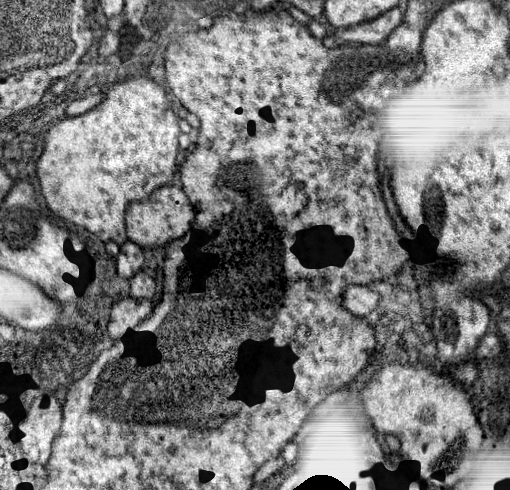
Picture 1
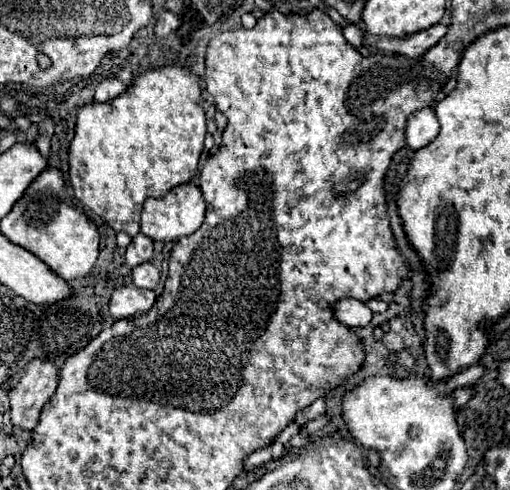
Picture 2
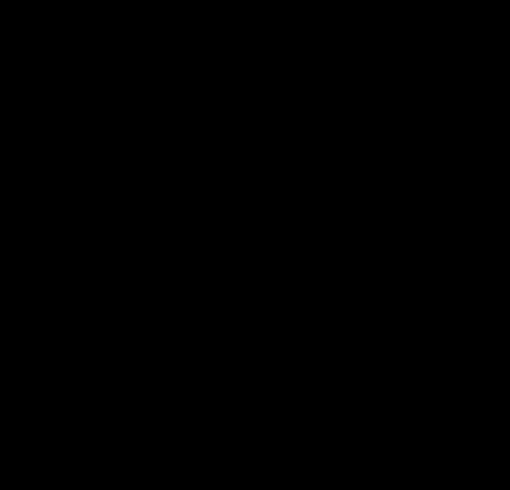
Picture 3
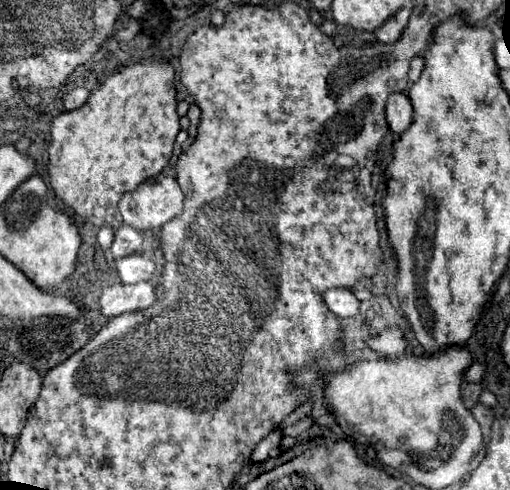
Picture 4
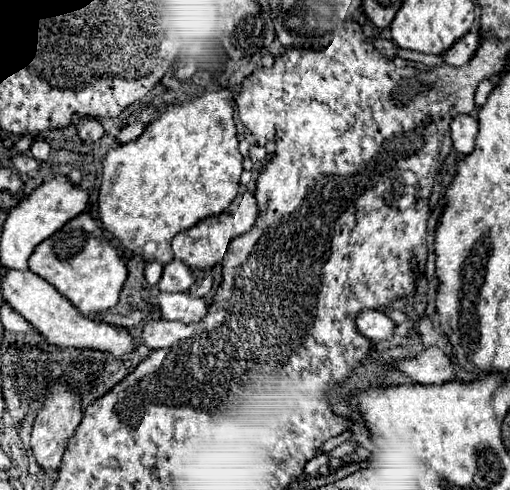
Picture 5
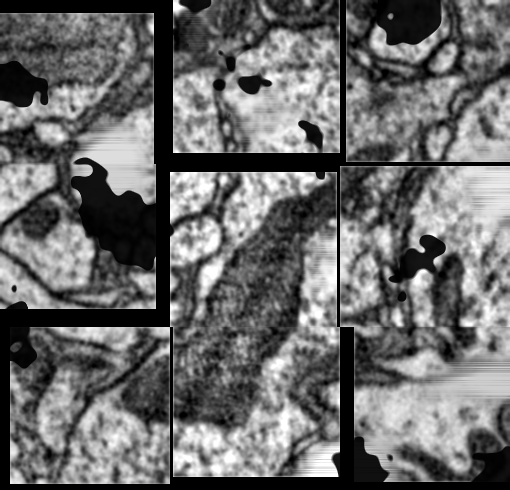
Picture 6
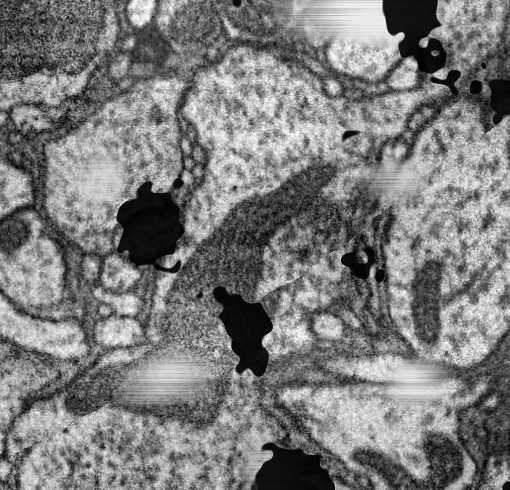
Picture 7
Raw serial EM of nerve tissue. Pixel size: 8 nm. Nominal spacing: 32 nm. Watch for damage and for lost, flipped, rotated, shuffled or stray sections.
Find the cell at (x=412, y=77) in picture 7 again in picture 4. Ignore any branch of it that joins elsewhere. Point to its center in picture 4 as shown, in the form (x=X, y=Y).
(x=393, y=28)

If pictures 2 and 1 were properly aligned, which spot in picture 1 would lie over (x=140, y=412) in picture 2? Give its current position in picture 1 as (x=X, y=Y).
(x=145, y=435)

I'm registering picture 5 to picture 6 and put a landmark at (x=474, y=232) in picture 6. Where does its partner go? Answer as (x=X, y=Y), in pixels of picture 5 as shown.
(x=507, y=218)

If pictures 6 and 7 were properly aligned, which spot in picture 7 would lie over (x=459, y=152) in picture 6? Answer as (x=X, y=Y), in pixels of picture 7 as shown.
(x=413, y=168)

